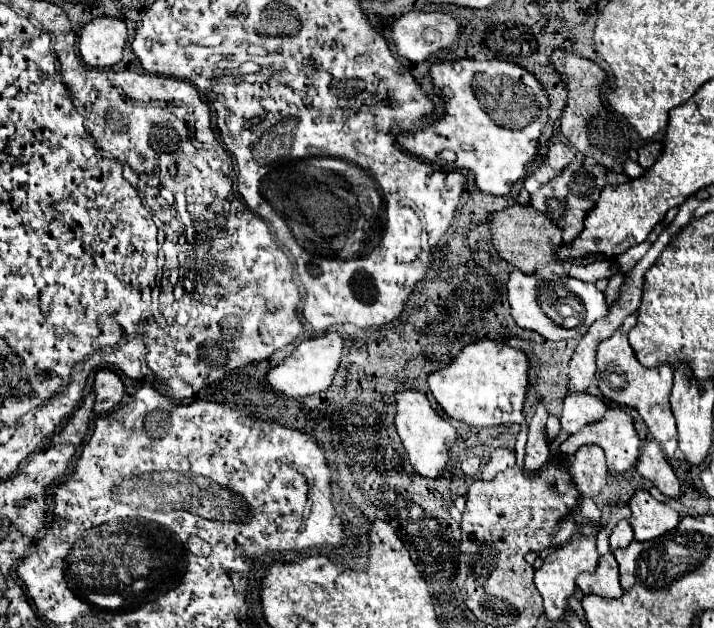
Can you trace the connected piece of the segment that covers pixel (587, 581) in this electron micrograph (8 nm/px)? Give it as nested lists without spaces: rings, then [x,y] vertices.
[[[605,554],[599,558],[599,566],[593,574],[579,574],[577,586],[583,594],[597,594],[603,598],[619,598],[623,594],[619,586],[619,566],[613,554]]]

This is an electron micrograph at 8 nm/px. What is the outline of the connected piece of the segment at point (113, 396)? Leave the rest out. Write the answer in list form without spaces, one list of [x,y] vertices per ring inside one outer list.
[[[99,370],[95,374],[95,382],[93,382],[93,392],[95,392],[95,406],[93,410],[97,414],[105,414],[109,410],[113,410],[121,398],[123,398],[123,382],[121,378],[113,372],[113,370]]]

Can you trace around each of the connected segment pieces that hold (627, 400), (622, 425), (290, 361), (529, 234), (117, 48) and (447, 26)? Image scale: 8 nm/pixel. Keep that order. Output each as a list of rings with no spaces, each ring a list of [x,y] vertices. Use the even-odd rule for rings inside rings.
[[[627,316],[623,324],[613,332],[613,336],[599,344],[597,348],[599,390],[609,402],[635,408],[645,420],[645,424],[649,426],[649,432],[653,434],[653,438],[661,444],[661,450],[665,452],[665,456],[673,458],[677,452],[677,428],[675,428],[675,418],[671,414],[671,404],[669,404],[669,394],[673,386],[673,368],[665,364],[657,368],[645,368],[639,364],[633,348],[627,342],[627,334],[633,326],[635,326],[635,316]]]
[[[609,408],[601,420],[597,420],[595,424],[589,424],[585,426],[581,432],[569,436],[567,440],[560,446],[559,450],[561,453],[574,454],[576,450],[582,446],[591,444],[599,444],[605,454],[607,454],[607,468],[609,472],[615,472],[615,474],[625,474],[627,470],[635,468],[635,462],[637,462],[637,454],[639,454],[639,436],[637,436],[637,430],[633,426],[633,418],[625,412],[625,410],[619,410],[619,408]]]
[[[337,332],[319,336],[319,338],[309,338],[305,342],[301,342],[283,362],[279,362],[277,366],[269,368],[265,374],[265,380],[269,384],[269,388],[277,394],[285,394],[285,396],[311,396],[317,392],[323,392],[329,388],[335,370],[339,368],[339,360],[343,356],[343,338]]]
[[[509,206],[501,212],[489,214],[489,226],[491,226],[491,238],[497,254],[511,266],[517,266],[525,274],[533,274],[537,264],[547,264],[555,256],[557,246],[563,242],[561,228],[553,224],[545,214],[537,212],[533,206]]]
[[[101,16],[81,28],[79,52],[91,68],[111,68],[123,56],[127,40],[127,26],[119,18]]]
[[[407,12],[391,24],[391,42],[397,54],[417,64],[441,48],[453,44],[459,36],[459,24],[441,12]]]

